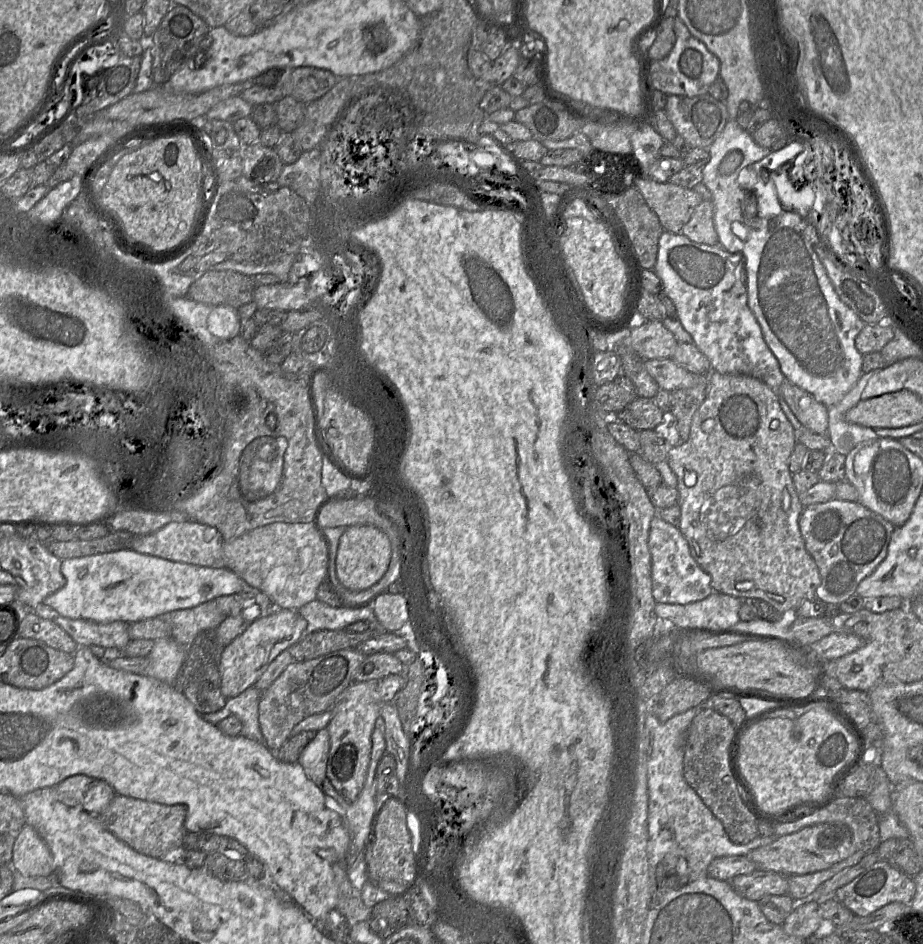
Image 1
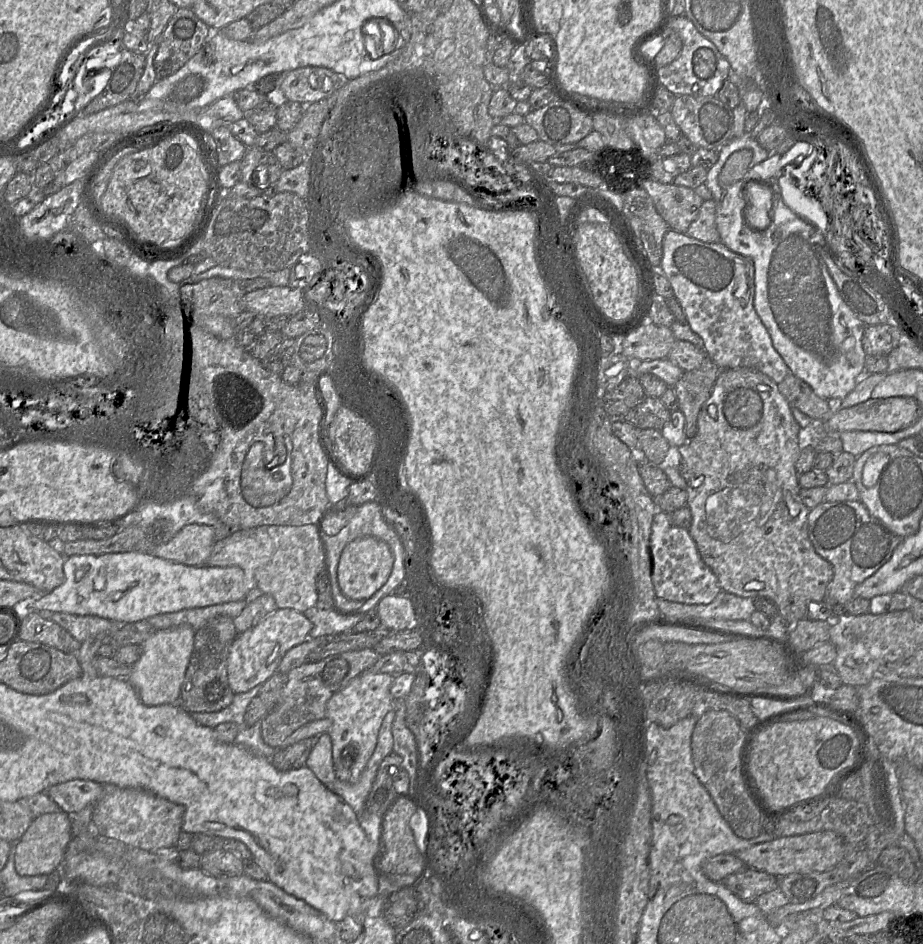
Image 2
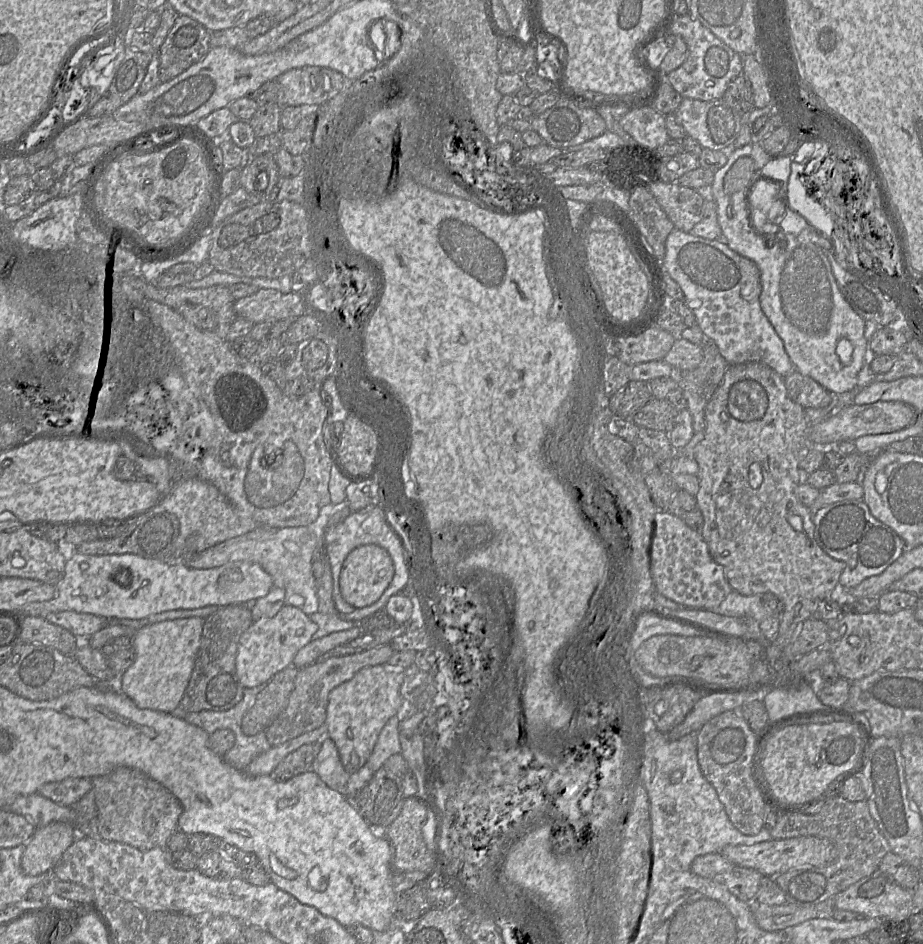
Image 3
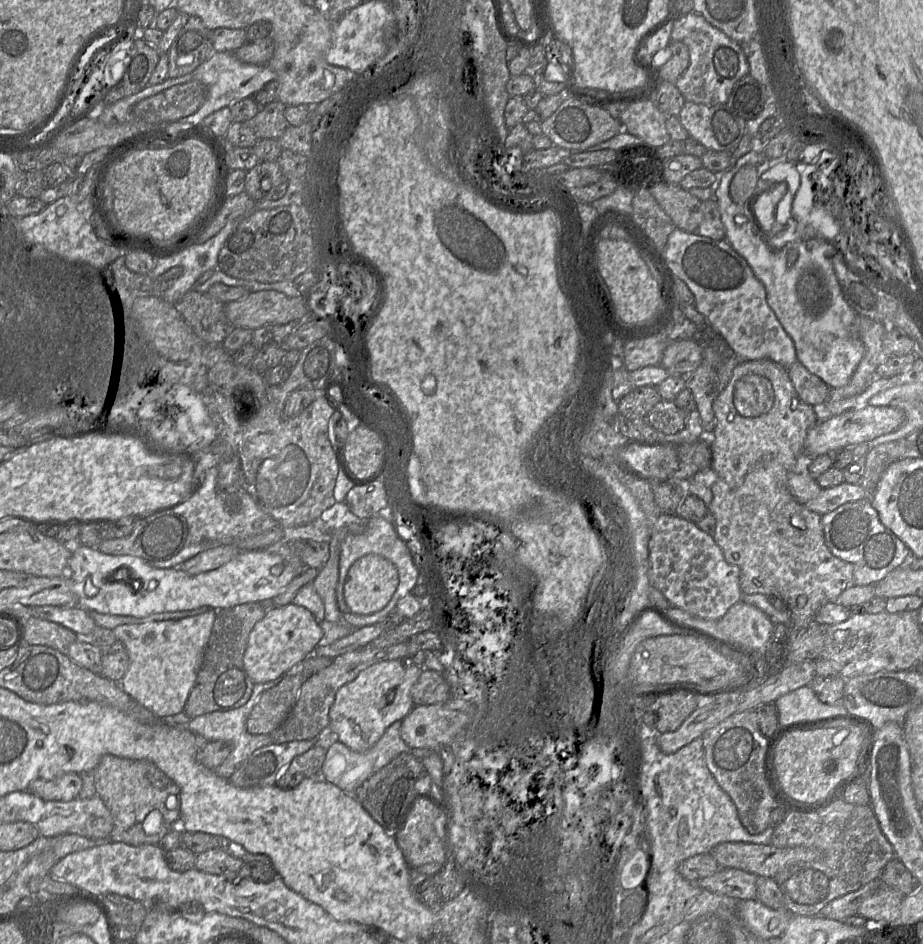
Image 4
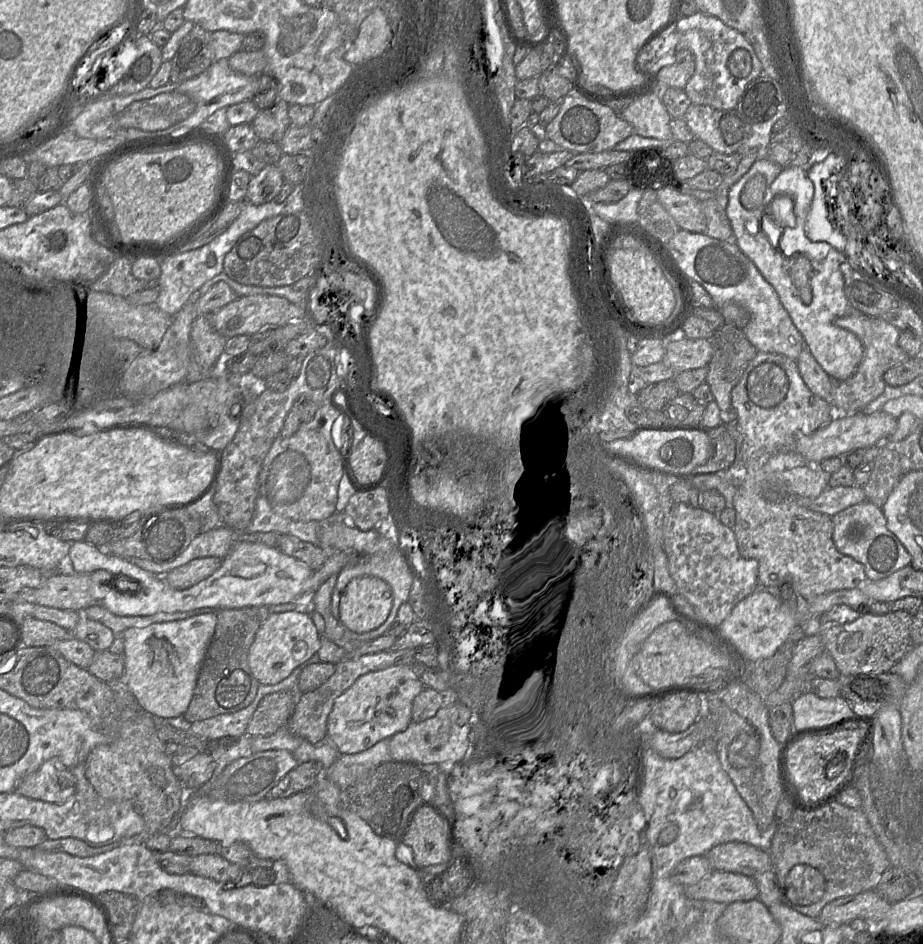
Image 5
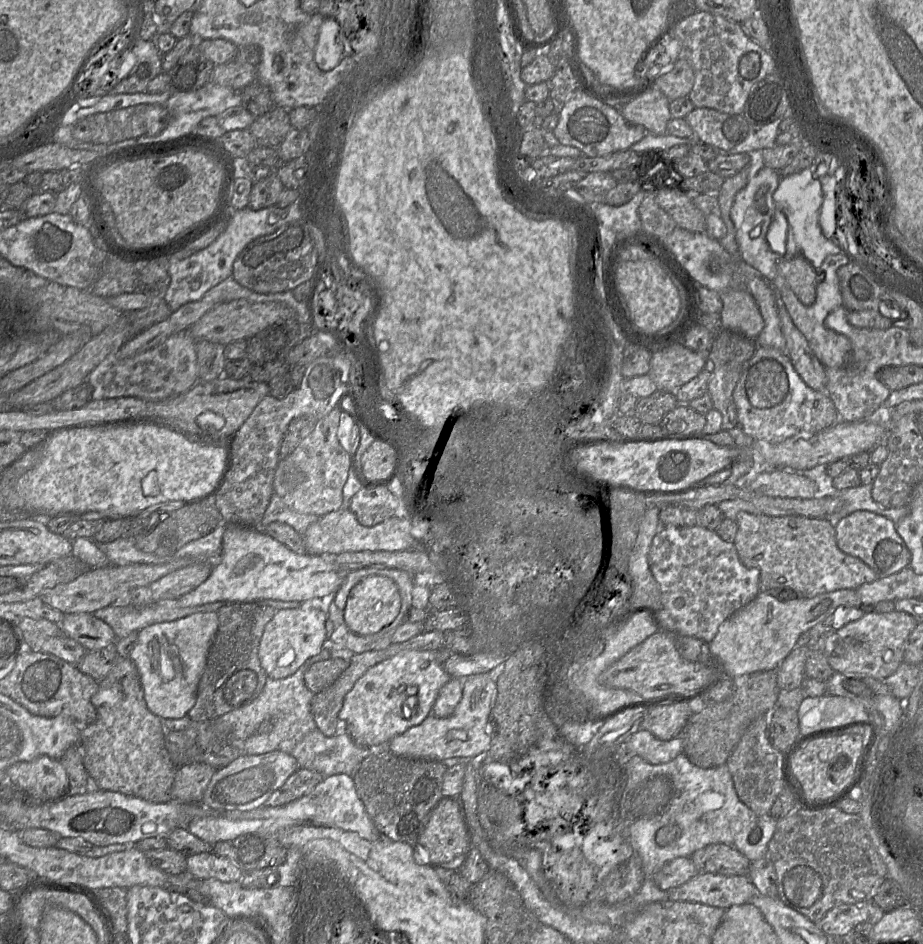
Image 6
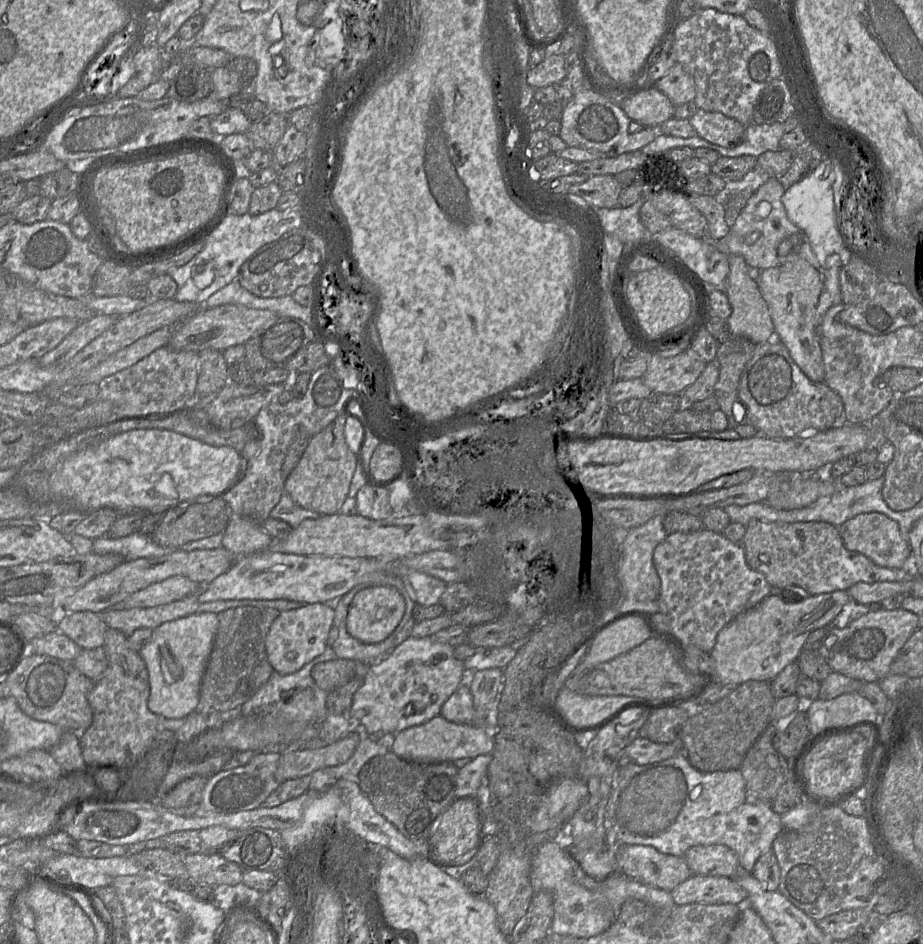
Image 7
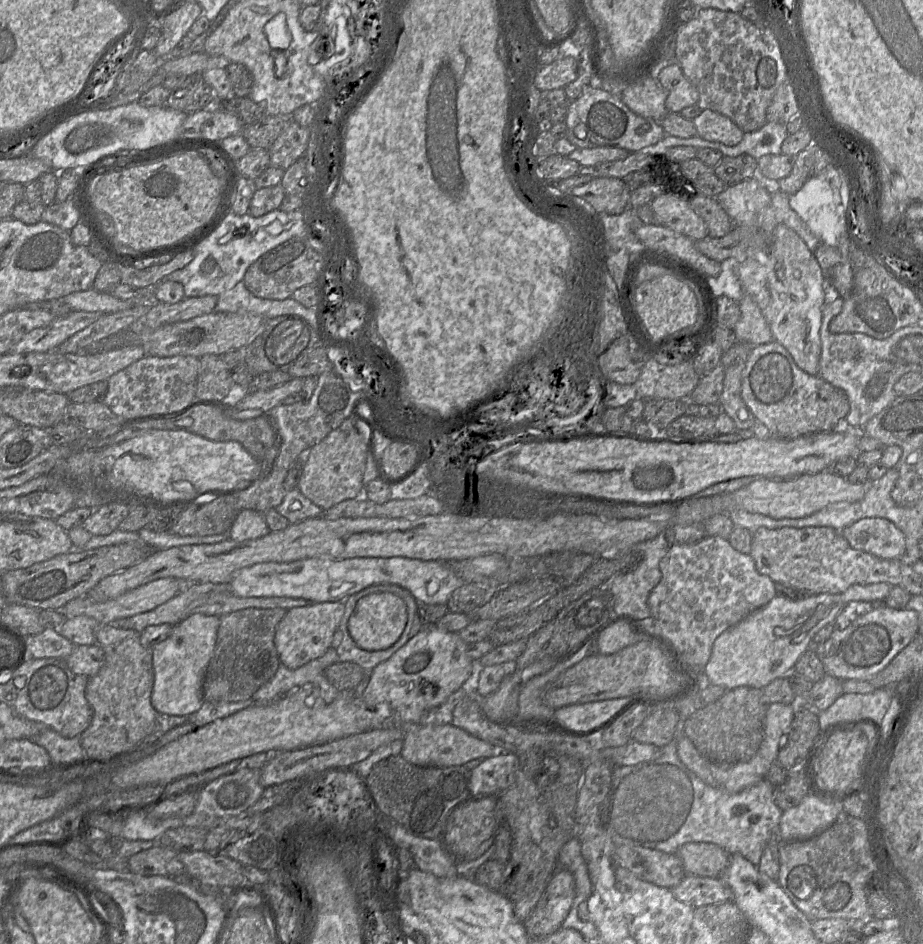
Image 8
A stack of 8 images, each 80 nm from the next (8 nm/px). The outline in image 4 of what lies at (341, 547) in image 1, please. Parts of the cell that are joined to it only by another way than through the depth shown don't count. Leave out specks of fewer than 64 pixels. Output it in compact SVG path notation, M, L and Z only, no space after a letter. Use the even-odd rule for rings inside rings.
M367 554L348 571L344 583L345 602L354 614L373 614L389 603L398 584L398 571L391 561Z

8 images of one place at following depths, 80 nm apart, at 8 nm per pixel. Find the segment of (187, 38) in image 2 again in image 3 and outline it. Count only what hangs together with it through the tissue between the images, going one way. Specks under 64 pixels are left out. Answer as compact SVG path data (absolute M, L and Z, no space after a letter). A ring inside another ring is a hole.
M179 14L159 49L159 79L168 81L197 63L211 48L211 32L195 19Z

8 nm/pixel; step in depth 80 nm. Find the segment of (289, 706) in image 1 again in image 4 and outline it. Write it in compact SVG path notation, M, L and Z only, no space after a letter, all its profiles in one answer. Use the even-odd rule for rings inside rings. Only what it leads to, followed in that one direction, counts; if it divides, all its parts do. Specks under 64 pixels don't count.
M394 644L385 648L366 646L358 651L340 655L332 663L305 679L301 685L297 700L285 721L270 736L273 744L291 741L309 740L318 736L329 725L329 711L334 703L337 691L350 683L366 668L386 661L402 660L409 656L409 644Z

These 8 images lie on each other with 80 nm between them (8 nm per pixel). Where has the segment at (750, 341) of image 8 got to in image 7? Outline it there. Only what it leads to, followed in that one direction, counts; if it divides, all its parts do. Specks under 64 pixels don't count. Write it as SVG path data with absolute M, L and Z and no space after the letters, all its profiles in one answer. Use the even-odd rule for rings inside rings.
M736 254L728 255L730 272L726 279L725 294L730 302L732 312L726 320L734 337L745 338L756 345L771 341L775 338L775 328L769 307L761 295L754 271L745 259Z

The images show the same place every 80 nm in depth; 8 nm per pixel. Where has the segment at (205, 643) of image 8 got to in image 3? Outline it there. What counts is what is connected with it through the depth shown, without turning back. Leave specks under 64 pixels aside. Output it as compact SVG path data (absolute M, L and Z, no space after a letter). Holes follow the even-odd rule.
M190 617L157 622L139 630L118 624L107 624L90 638L82 641L91 643L91 648L101 649L113 638L134 634L132 649L135 661L119 676L119 691L141 709L172 713L179 706L191 677L204 622L203 618Z

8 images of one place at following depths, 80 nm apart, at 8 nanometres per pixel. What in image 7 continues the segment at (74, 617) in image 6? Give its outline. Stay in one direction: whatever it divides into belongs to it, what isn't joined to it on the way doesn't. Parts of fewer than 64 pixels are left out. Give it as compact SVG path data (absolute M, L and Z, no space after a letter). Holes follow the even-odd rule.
M91 611L61 613L57 618L57 630L82 649L103 647L107 628L100 615Z

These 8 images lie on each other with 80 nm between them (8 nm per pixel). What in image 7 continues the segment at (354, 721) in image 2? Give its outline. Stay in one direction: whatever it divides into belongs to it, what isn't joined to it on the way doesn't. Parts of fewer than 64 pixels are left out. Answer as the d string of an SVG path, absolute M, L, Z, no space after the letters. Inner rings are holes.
M410 637L383 660L370 664L362 685L353 696L348 710L349 717L357 722L357 731L364 736L377 737L395 734L404 729L420 725L441 713L446 700L461 686L466 669L463 661L454 655L454 647L434 641L431 637Z

